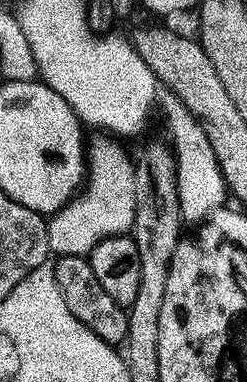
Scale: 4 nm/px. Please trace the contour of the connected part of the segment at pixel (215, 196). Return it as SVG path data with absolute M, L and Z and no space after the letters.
M171 101L166 107L166 119L170 122L172 150L178 160L178 193L181 218L188 224L201 224L223 206L228 199L228 188L222 171L216 161L216 153L208 141L201 123L182 106L181 102Z

